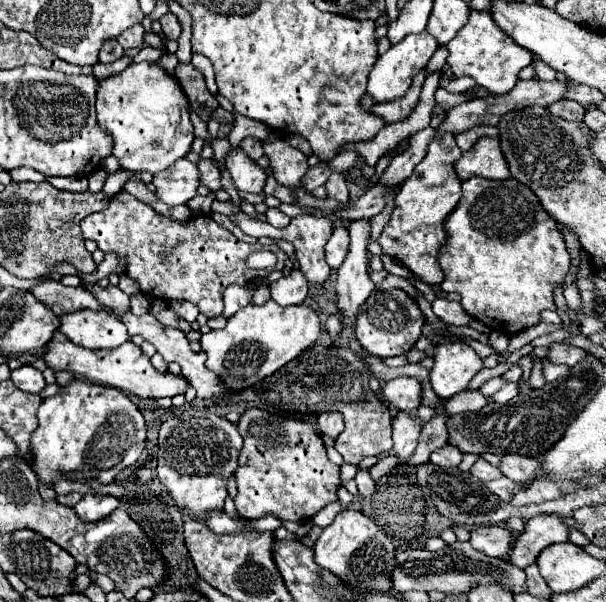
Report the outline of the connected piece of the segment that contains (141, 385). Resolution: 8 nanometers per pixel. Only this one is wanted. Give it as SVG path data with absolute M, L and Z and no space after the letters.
M54 331L54 335L46 343L40 359L46 361L46 365L52 371L72 371L76 375L82 375L82 377L94 381L94 383L110 385L110 387L116 387L120 391L126 391L126 393L138 395L138 397L172 397L176 393L184 393L186 385L188 385L184 375L170 375L170 373L160 375L152 367L150 359L144 357L140 347L134 345L132 341L126 341L114 349L86 349L86 347L72 343L60 331Z

